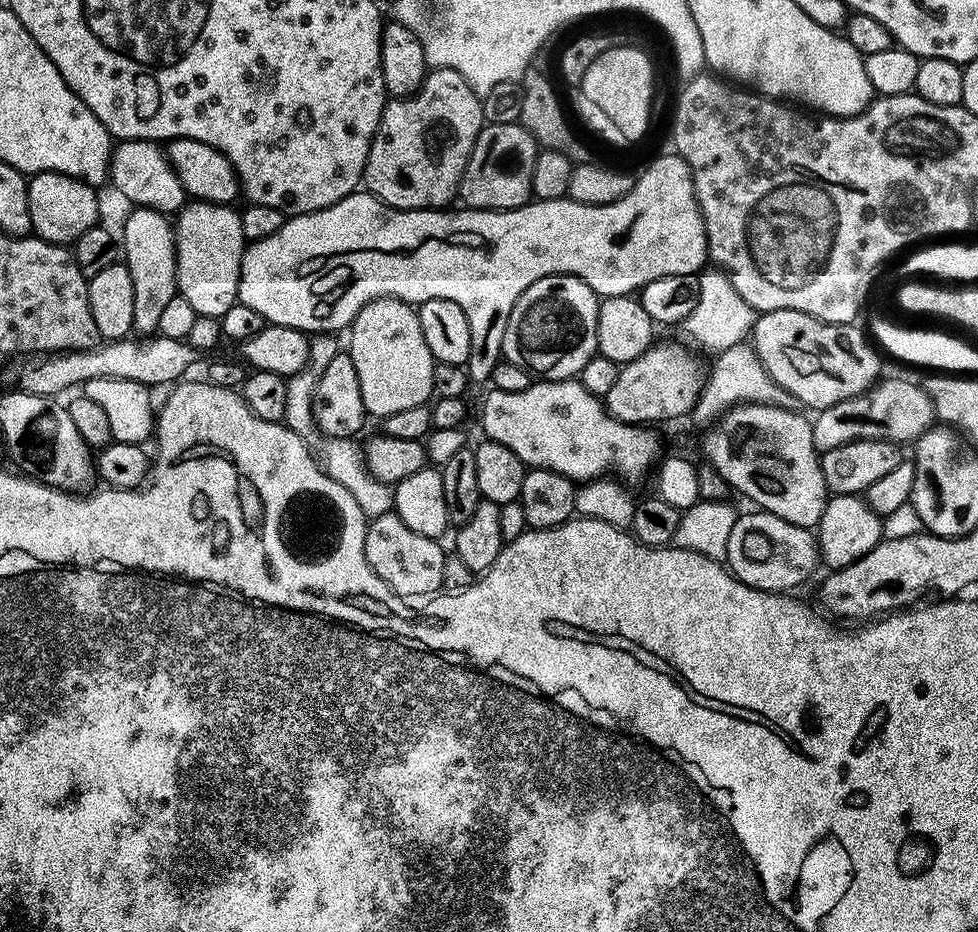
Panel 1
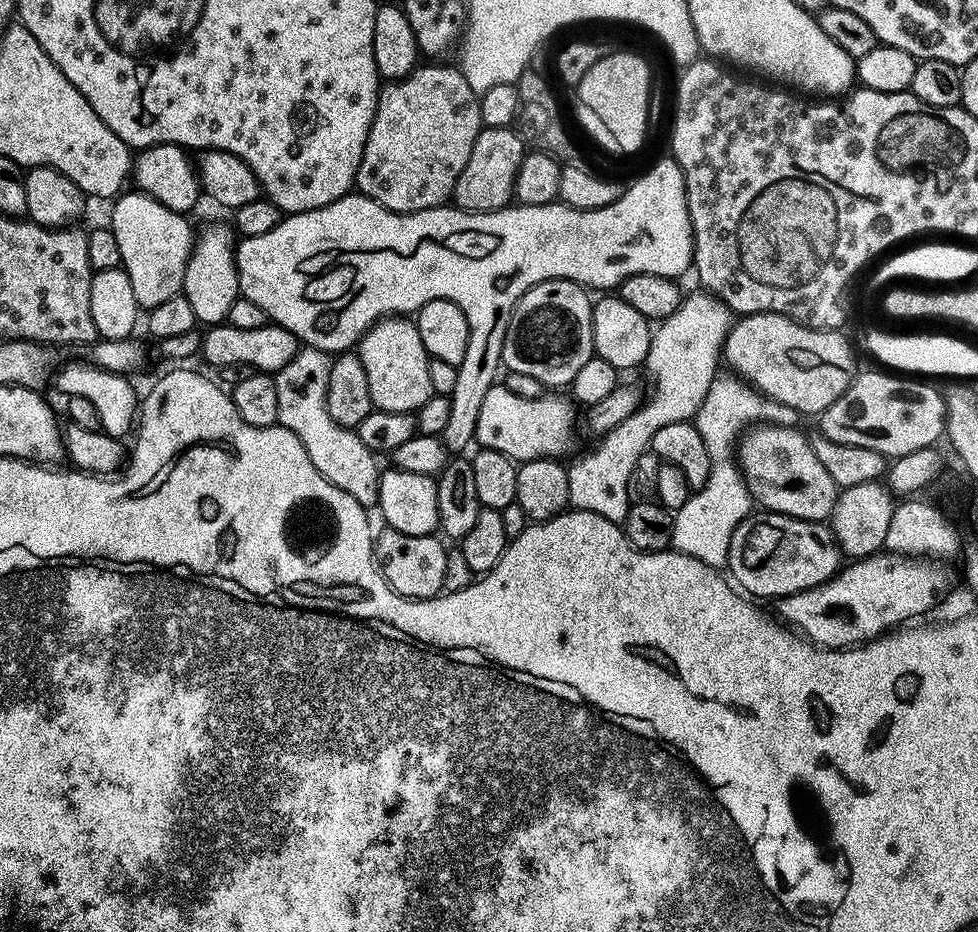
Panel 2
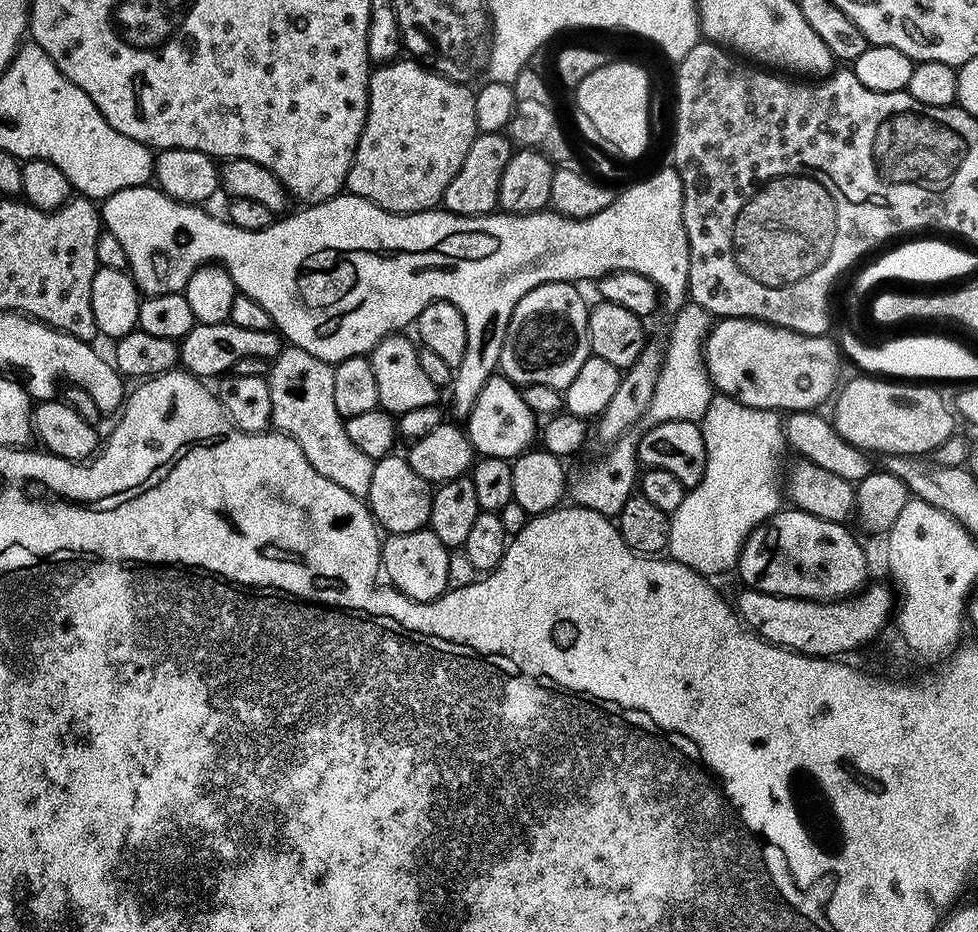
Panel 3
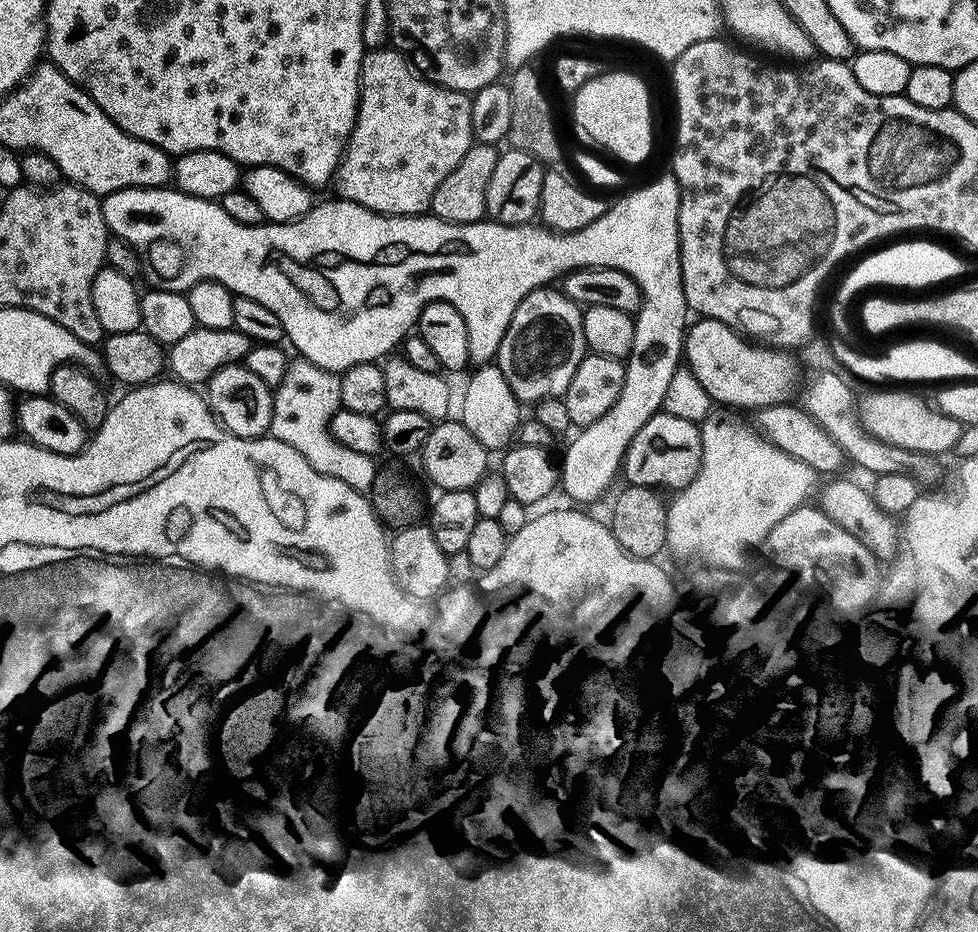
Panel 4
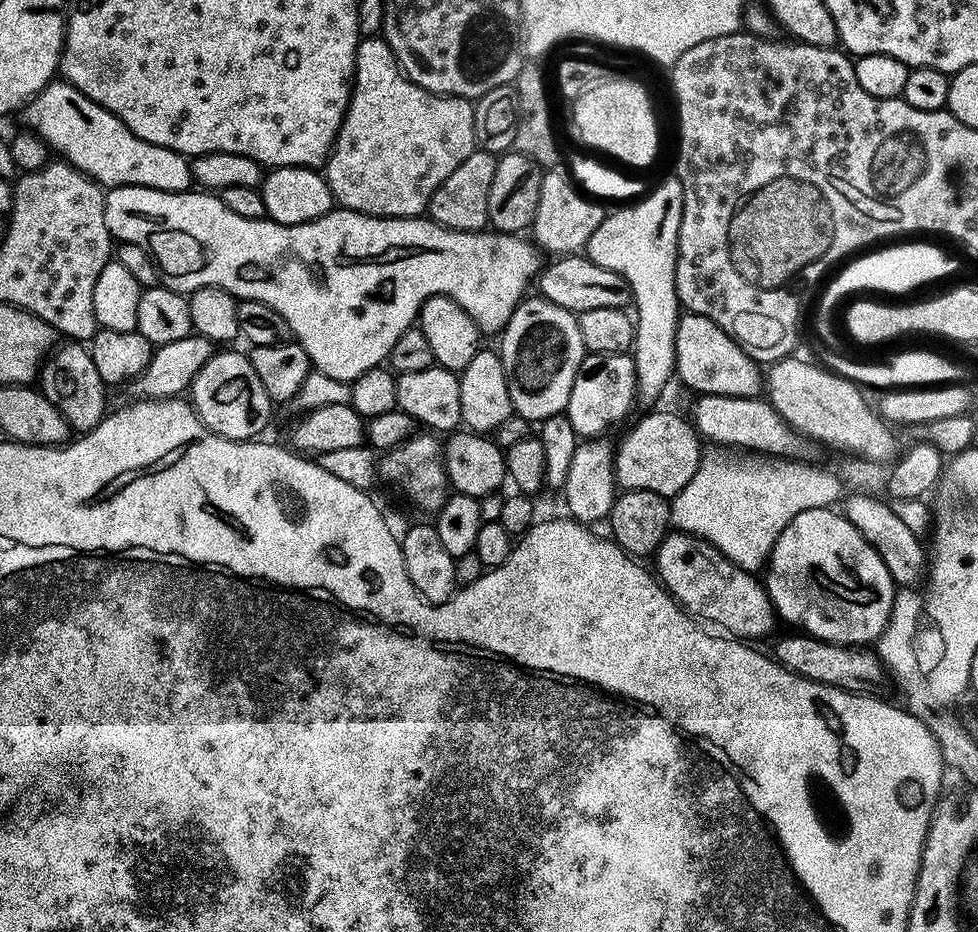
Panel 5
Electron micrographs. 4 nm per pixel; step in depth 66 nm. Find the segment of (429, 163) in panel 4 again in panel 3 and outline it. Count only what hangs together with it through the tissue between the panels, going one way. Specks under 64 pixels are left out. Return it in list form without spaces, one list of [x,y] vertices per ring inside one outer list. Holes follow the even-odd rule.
[[[397,58],[390,64],[381,64],[371,69],[368,77],[368,113],[364,129],[360,135],[360,141],[356,147],[356,153],[352,159],[352,165],[348,171],[347,191],[354,196],[361,196],[370,202],[374,202],[387,212],[426,212],[435,209],[441,203],[446,186],[454,179],[454,174],[458,174],[458,169],[462,167],[462,161],[466,159],[467,152],[470,151],[470,142],[478,134],[476,119],[474,118],[474,98],[475,91],[467,83],[458,80],[447,80],[444,76],[439,76],[431,68],[425,68],[423,64],[417,64],[411,58]]]

